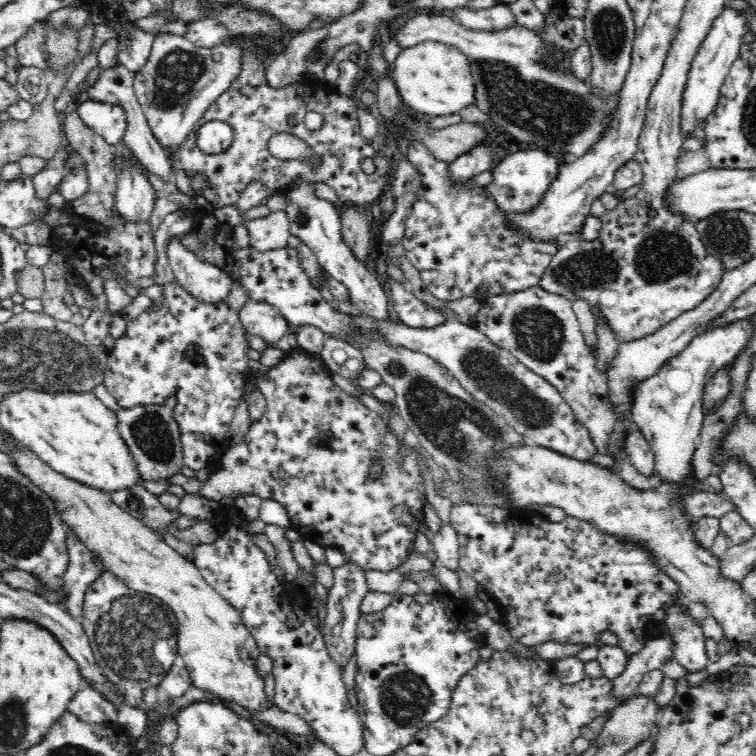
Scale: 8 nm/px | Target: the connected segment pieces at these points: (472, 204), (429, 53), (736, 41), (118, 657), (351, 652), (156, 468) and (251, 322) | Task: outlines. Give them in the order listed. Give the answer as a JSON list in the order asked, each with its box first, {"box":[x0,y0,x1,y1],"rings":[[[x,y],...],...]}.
[{"box":[403,139,560,302],"rings":[[[407,139],[405,141],[405,151],[407,160],[414,166],[414,170],[420,172],[420,182],[422,182],[422,189],[418,190],[414,196],[416,200],[412,202],[412,208],[410,208],[410,216],[406,218],[405,234],[403,240],[403,249],[405,250],[405,257],[410,261],[410,264],[418,270],[423,285],[433,294],[433,296],[441,302],[456,301],[462,297],[476,297],[483,299],[493,294],[509,293],[515,290],[524,290],[525,288],[538,285],[544,273],[547,272],[548,266],[552,264],[552,260],[556,257],[556,254],[560,252],[560,244],[557,240],[536,240],[532,238],[532,235],[527,234],[525,230],[521,230],[510,219],[510,214],[504,210],[501,210],[496,203],[496,200],[492,197],[492,194],[484,186],[478,186],[472,178],[461,180],[456,182],[451,176],[451,162],[444,162],[435,158],[431,151],[425,144],[414,139]]]},{"box":[393,41,476,118],"rings":[[[426,41],[411,49],[401,50],[394,60],[393,81],[402,102],[417,115],[432,118],[456,114],[465,106],[472,106],[476,98],[474,68],[468,55],[457,46]]]},{"box":[680,8,746,139],"rings":[[[724,8],[712,23],[711,29],[707,32],[702,44],[698,47],[690,70],[687,74],[685,89],[681,100],[680,132],[684,139],[694,136],[694,132],[705,124],[706,118],[714,112],[720,90],[733,62],[738,58],[742,42],[740,38],[746,34],[745,18],[735,10]]]},{"box":[81,571,179,710],"rings":[[[103,571],[84,594],[84,619],[81,622],[104,679],[124,689],[126,705],[146,710],[144,690],[160,686],[179,655],[179,620],[170,605],[128,588],[112,573]]]},{"box":[321,560,369,674],"rings":[[[352,560],[346,561],[342,566],[332,567],[333,585],[328,589],[327,614],[325,625],[321,632],[325,639],[325,648],[328,650],[330,659],[334,661],[342,674],[349,668],[355,658],[358,622],[363,615],[360,613],[360,604],[369,591],[366,571]]]},{"box":[115,404,187,481],"rings":[[[147,404],[121,408],[115,412],[118,417],[120,435],[138,462],[143,478],[156,481],[170,479],[176,474],[187,473],[183,464],[183,447],[180,439],[180,425],[174,418],[171,404]]]},{"box":[239,301,289,343],"rings":[[[248,301],[239,311],[239,319],[246,333],[259,336],[267,343],[276,343],[289,332],[289,322],[267,303]]]}]

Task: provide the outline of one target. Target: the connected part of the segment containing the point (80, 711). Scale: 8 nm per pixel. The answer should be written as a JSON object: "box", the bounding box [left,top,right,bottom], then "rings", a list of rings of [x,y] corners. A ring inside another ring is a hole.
{"box":[68,687,118,724],"rings":[[[84,687],[74,694],[68,711],[88,724],[118,723],[117,706],[94,688]]]}

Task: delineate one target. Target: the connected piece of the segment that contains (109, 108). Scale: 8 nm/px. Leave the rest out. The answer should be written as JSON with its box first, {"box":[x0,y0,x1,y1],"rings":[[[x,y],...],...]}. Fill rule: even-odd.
{"box":[72,97,127,144],"rings":[[[83,97],[72,108],[78,113],[84,126],[92,129],[108,143],[118,144],[124,138],[127,118],[121,106]]]}

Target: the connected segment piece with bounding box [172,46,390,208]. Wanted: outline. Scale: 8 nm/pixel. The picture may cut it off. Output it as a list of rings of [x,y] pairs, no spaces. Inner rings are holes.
[[[251,46],[244,47],[242,52],[244,57],[244,64],[242,64],[242,74],[238,76],[238,80],[232,82],[232,86],[206,110],[203,118],[198,120],[192,129],[192,132],[186,137],[186,140],[178,147],[176,152],[177,158],[173,161],[172,169],[175,171],[183,170],[188,177],[193,177],[196,174],[203,174],[208,181],[206,190],[202,192],[207,201],[217,207],[225,207],[236,204],[242,190],[252,182],[252,180],[262,180],[271,189],[271,196],[278,195],[298,179],[308,178],[312,182],[323,182],[332,187],[338,195],[338,204],[340,208],[350,206],[355,203],[357,206],[375,205],[378,198],[380,198],[383,190],[386,188],[386,172],[390,168],[390,161],[382,156],[378,156],[376,150],[382,150],[384,140],[382,142],[372,142],[372,146],[368,146],[364,142],[364,137],[360,136],[360,125],[358,125],[358,117],[356,114],[358,103],[353,99],[344,98],[334,91],[334,87],[324,83],[321,79],[311,78],[304,74],[304,81],[300,84],[294,82],[290,86],[284,88],[270,88],[265,81],[265,68],[267,67],[268,53],[264,50],[252,48]],[[307,112],[318,112],[323,116],[323,125],[319,130],[309,130],[304,125],[304,115]],[[294,116],[294,124],[290,125],[288,118]],[[220,120],[222,122],[230,123],[234,128],[234,140],[232,144],[220,152],[220,154],[208,154],[202,151],[197,145],[197,130],[203,125],[205,121]],[[288,133],[297,136],[307,144],[307,147],[316,157],[318,157],[318,164],[315,160],[303,160],[303,158],[294,158],[294,160],[283,160],[276,158],[268,144],[270,137],[273,134]],[[364,158],[371,158],[376,165],[374,174],[365,174],[362,171],[360,162]]]

